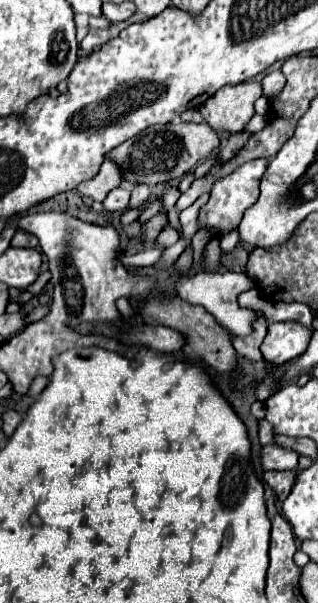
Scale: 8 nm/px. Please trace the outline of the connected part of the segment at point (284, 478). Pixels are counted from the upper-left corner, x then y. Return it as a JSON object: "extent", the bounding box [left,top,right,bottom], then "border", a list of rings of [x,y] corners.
{"extent":[263,469,297,501],"border":[[[295,469],[293,471],[265,471],[263,481],[273,489],[277,501],[283,501],[291,491],[295,475],[297,475]]]}

